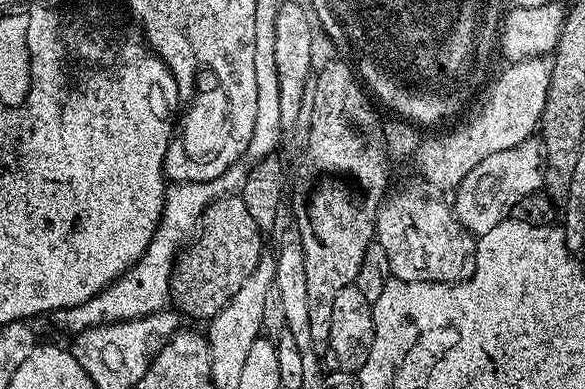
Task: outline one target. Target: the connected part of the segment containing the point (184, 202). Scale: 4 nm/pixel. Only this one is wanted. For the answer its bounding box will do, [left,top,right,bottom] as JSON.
[54,162,248,333]

